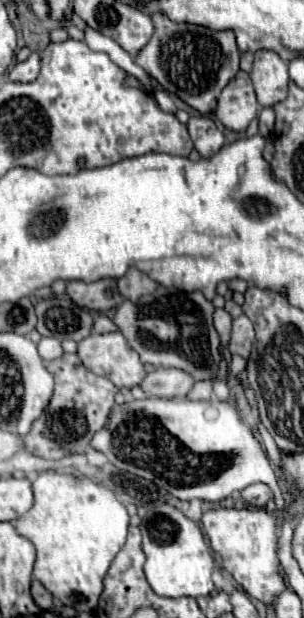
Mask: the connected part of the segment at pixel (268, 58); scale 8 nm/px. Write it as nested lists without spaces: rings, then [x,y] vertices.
[[[255,51],[255,63],[251,69],[253,87],[261,107],[273,107],[287,97],[287,63],[275,51]]]

